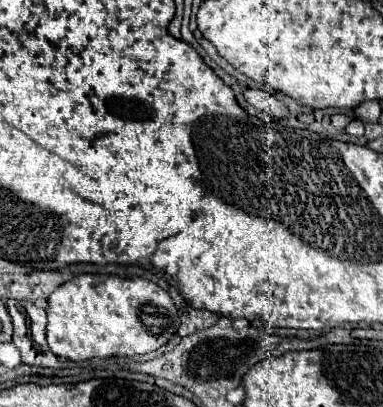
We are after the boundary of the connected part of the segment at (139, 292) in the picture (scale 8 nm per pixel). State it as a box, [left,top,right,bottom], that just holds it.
[47,274,179,362]

